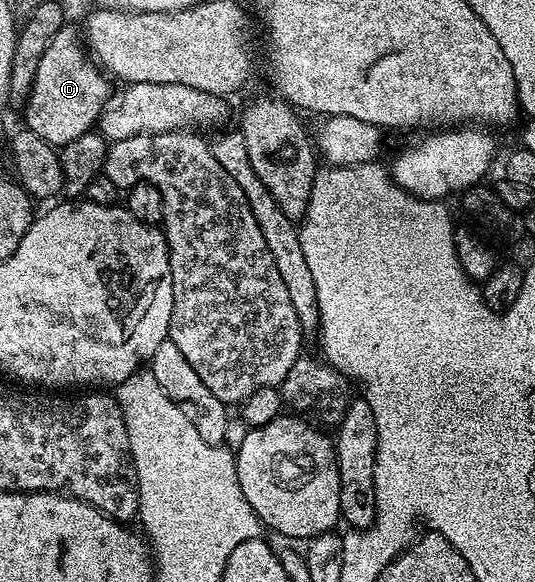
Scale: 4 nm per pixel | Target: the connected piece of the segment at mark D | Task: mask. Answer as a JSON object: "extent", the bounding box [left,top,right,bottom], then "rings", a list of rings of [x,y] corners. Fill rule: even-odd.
{"extent":[24,23,112,147],"rings":[[[66,23],[56,31],[40,59],[35,81],[24,104],[25,128],[55,147],[72,143],[72,139],[80,139],[80,135],[91,132],[112,96],[111,78],[91,60],[80,40],[79,30],[77,33],[74,29],[73,24]]]}

